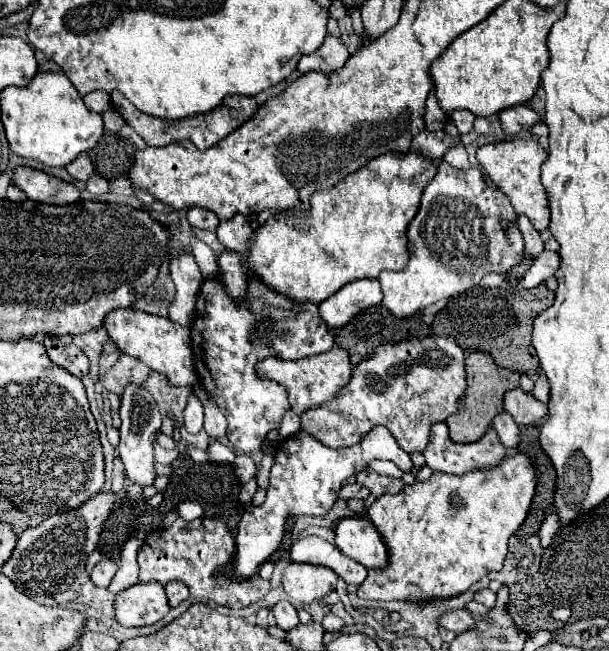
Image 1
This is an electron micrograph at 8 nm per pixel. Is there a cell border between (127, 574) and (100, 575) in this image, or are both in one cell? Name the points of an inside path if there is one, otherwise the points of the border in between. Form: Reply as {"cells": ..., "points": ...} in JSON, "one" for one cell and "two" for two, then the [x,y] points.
{"cells":"two","points":[[108,588],[109,584],[112,582],[113,576],[115,576],[115,574],[117,573],[117,562]]}

